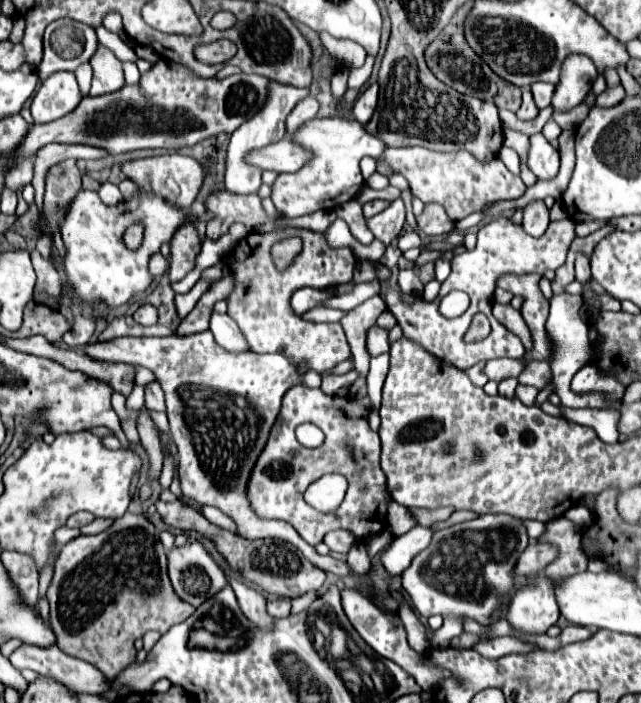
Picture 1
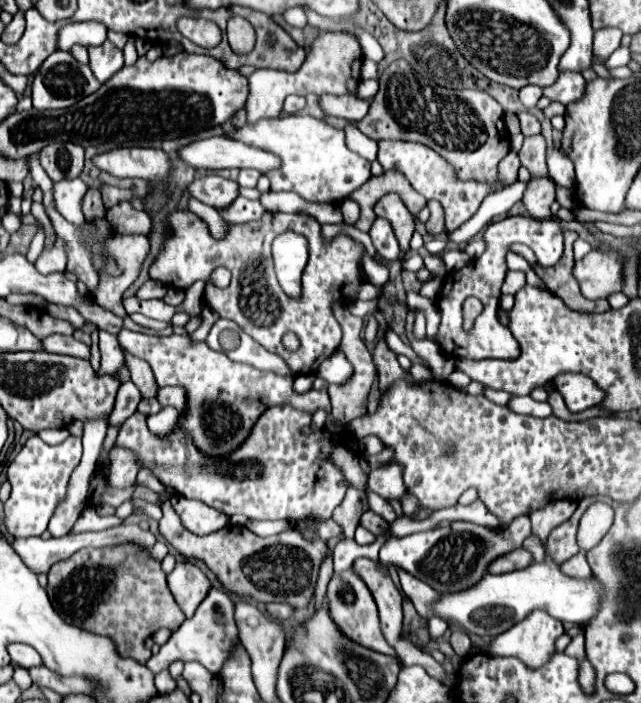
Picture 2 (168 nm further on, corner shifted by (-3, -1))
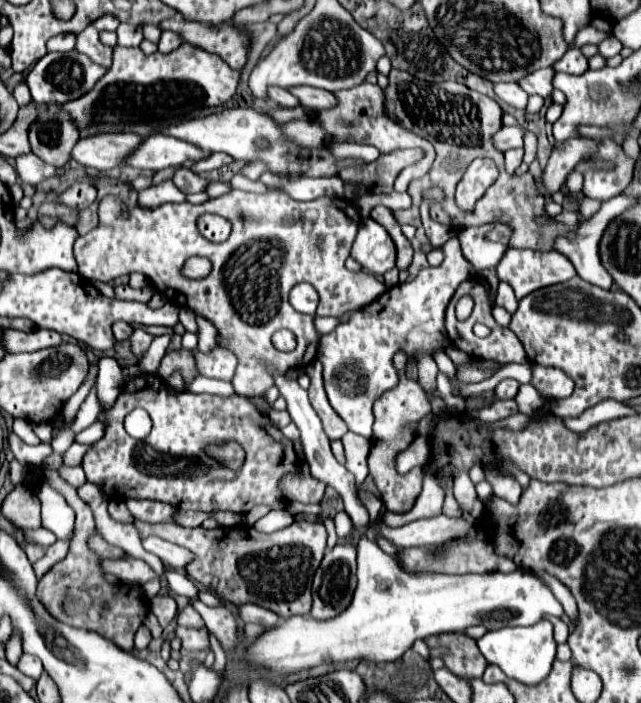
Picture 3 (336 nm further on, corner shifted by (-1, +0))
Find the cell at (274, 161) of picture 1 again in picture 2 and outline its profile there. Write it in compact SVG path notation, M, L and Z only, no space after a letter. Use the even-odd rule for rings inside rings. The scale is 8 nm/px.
M212 137L190 143L180 149L180 155L192 167L202 169L256 169L260 173L268 173L280 167L280 159L276 159L270 151L228 137Z

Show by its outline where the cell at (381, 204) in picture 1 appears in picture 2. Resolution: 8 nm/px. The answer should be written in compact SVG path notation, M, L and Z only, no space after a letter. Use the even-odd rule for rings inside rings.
M394 193L390 195L384 195L376 207L374 207L374 213L378 217L384 217L392 223L394 227L394 233L396 237L402 237L402 249L408 251L408 243L410 243L410 237L414 233L414 217L412 213L406 209L406 205L402 203L402 199Z

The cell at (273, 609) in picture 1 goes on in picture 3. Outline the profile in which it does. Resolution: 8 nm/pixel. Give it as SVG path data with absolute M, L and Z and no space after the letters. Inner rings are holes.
M242 604L238 606L238 616L242 622L254 622L254 624L262 624L262 626L276 626L278 624L278 616L262 606L256 604Z

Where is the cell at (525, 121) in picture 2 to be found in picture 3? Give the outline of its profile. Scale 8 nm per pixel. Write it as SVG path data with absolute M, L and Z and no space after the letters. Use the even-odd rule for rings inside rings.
M502 126L498 134L494 134L494 148L500 152L512 150L512 148L522 148L522 130L520 128L506 128Z

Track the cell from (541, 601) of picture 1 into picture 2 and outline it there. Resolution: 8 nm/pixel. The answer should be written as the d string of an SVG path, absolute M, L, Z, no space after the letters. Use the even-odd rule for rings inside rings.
M532 611L528 619L512 625L490 641L492 655L514 655L528 667L542 667L554 653L554 641L564 633L562 623L546 611Z

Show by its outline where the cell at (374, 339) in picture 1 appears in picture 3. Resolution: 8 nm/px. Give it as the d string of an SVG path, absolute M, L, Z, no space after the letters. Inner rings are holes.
M450 238L448 242L442 244L442 252L444 252L444 260L440 266L428 266L424 270L418 272L418 276L414 280L408 280L404 284L392 286L388 288L380 298L376 298L374 302L366 304L366 308L356 310L354 314L350 314L346 320L342 320L330 334L320 338L318 344L318 360L322 362L324 370L324 388L328 394L328 400L332 404L332 408L336 410L336 414L348 424L348 428L360 436L370 438L372 436L372 404L386 392L392 390L394 386L398 386L398 370L392 364L392 356L396 352L404 352L408 362L418 362L418 354L428 354L434 356L434 352L446 348L450 344L450 340L446 338L446 326L444 326L444 314L446 314L446 306L450 302L450 298L454 296L456 288L466 280L466 278L474 278L476 270L474 266L462 256L460 252L460 242L458 238Z

